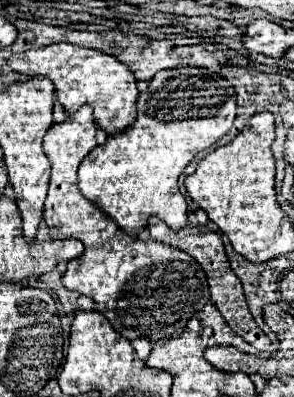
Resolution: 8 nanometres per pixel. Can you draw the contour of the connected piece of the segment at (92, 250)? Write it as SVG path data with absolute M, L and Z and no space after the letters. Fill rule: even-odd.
M81 107L77 115L69 117L63 123L55 123L43 141L43 151L51 163L51 181L49 181L49 193L45 201L43 219L49 225L51 239L79 239L85 245L85 253L81 259L69 261L67 271L63 275L63 285L69 291L77 291L81 295L87 295L95 301L97 311L103 313L113 329L123 335L125 339L133 341L137 337L149 339L149 343L159 343L163 339L171 339L173 335L179 335L185 331L187 321L197 315L207 303L209 303L209 285L203 269L197 265L197 261L183 253L181 249L161 245L157 241L137 241L135 237L125 235L113 219L109 219L101 209L97 209L93 203L85 201L85 197L79 195L77 187L77 167L79 163L97 147L95 141L95 123L93 123L93 109Z

